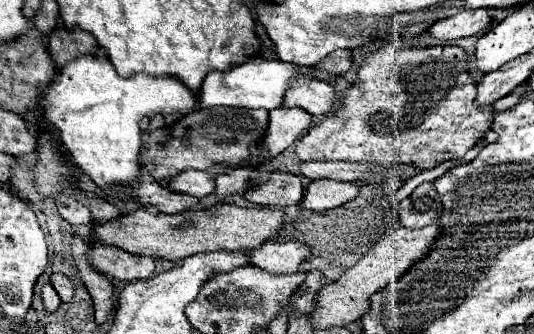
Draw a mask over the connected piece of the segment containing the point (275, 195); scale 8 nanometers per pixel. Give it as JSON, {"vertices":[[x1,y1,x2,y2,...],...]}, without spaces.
{"vertices":[[275,172,271,180,267,180,265,184,259,184,251,192,247,192,245,198,259,206,283,208,283,206,299,204,301,192,303,192,303,186,297,176,293,176,289,172]]}

